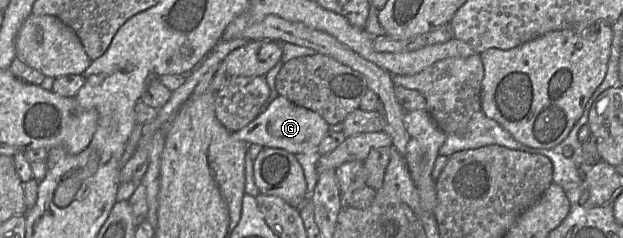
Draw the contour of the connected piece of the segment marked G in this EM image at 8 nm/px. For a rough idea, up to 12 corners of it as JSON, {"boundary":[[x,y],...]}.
{"boundary":[[277,96],[237,140],[292,154],[318,150],[329,124]]}

